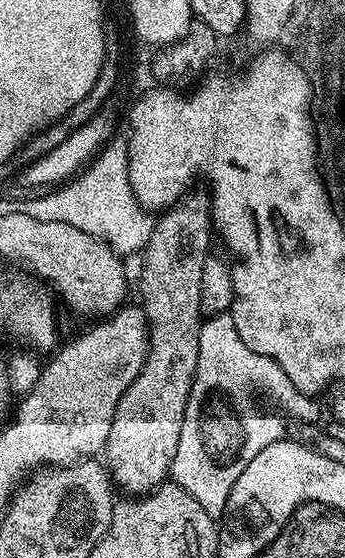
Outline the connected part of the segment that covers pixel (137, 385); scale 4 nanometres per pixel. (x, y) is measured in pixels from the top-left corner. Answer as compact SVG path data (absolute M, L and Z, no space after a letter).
M193 189L181 202L168 208L154 222L141 259L141 299L145 321L149 324L149 352L142 371L122 395L115 409L111 433L107 436L103 459L118 492L129 497L140 497L156 491L170 478L175 461L175 449L179 449L179 433L183 433L183 417L187 413L187 401L195 381L199 365L199 333L203 316L199 305L199 284L203 277L203 265L211 254L209 234L214 234L211 199L204 190Z

